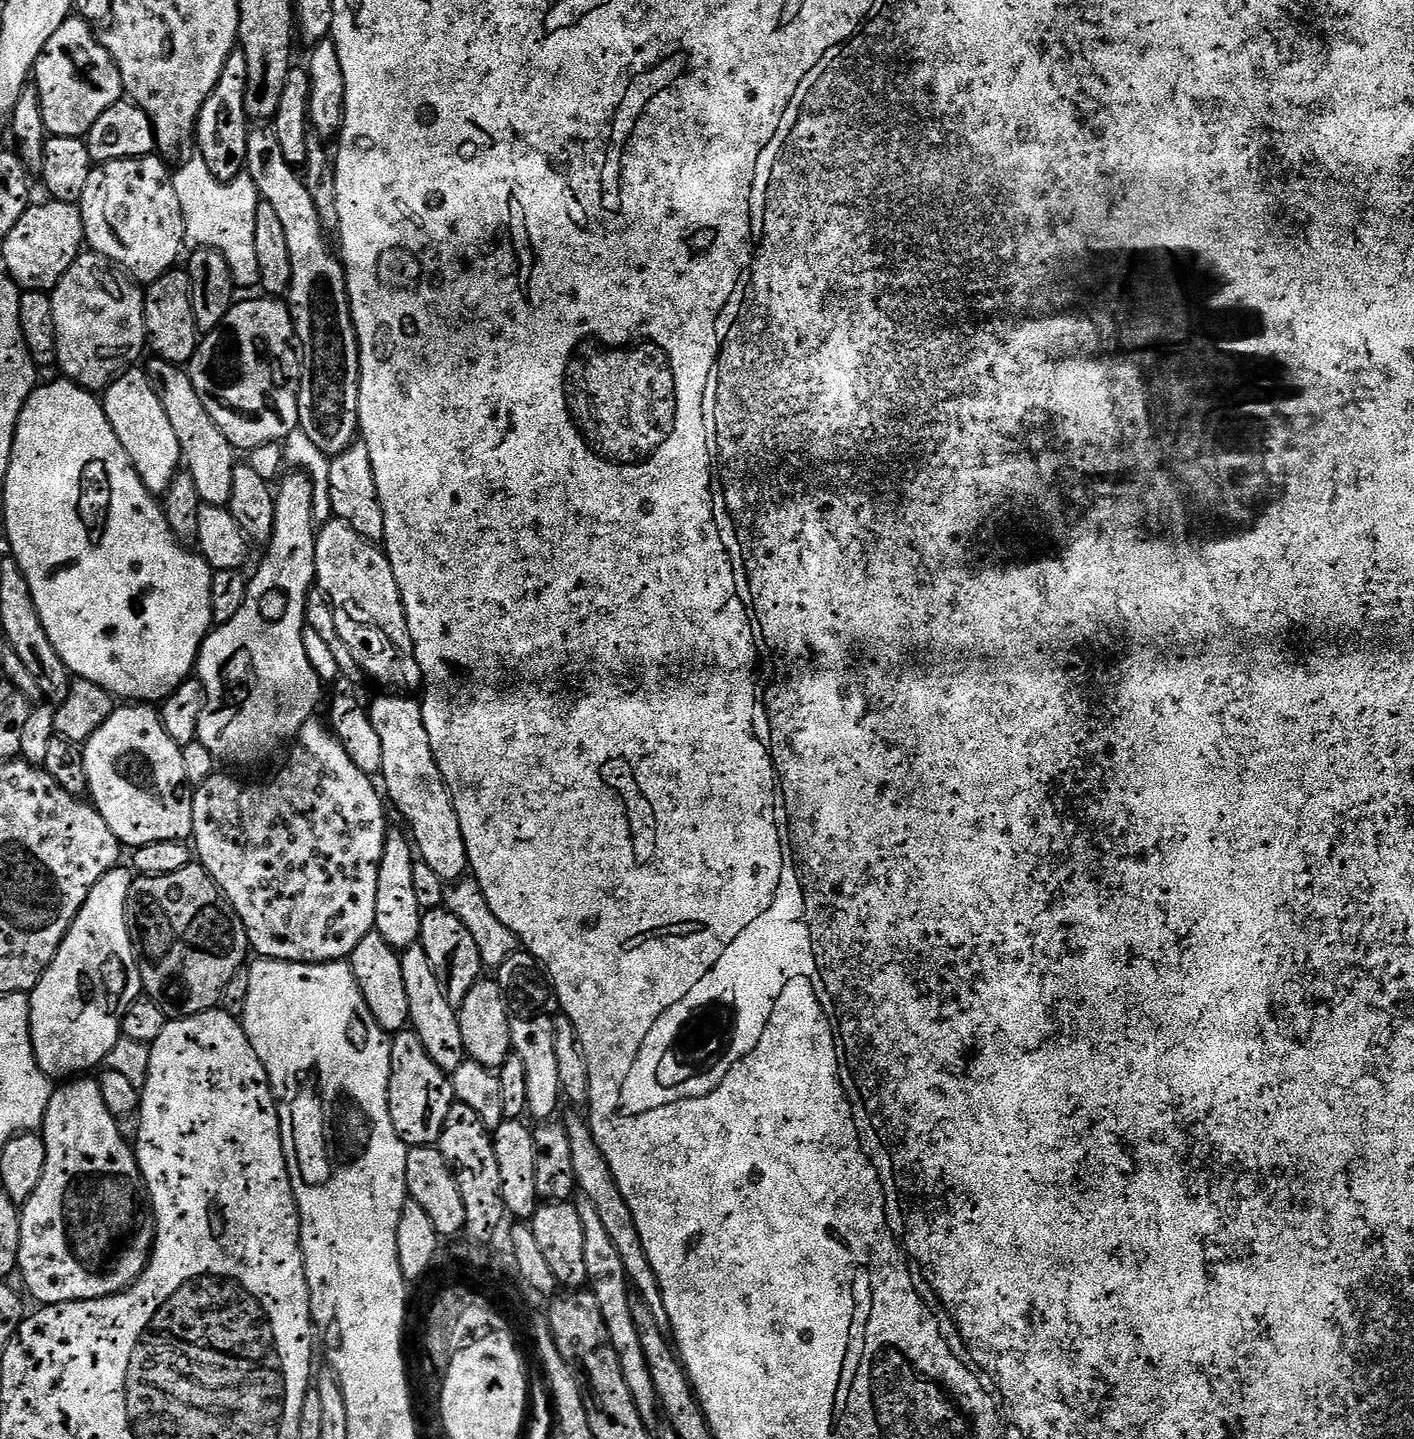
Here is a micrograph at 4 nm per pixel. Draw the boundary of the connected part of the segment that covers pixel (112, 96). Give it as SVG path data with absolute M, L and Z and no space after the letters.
M73 14L58 26L54 38L46 42L44 53L36 59L34 86L40 94L42 122L48 136L87 137L94 122L125 95L114 58L105 50L101 37L92 32L93 25Z

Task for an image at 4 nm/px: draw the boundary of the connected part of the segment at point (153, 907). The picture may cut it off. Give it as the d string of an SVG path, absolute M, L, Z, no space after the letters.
M199 862L174 870L174 874L137 875L128 895L126 915L128 933L132 935L138 957L143 991L164 1011L165 1017L196 1016L200 1012L213 1011L223 1001L226 982L230 982L230 978L234 978L236 971L245 967L249 959L248 935L242 918Z

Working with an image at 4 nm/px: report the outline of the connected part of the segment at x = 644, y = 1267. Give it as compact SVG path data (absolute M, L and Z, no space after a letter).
M572 1110L568 1117L562 1120L566 1130L566 1138L570 1138L570 1158L574 1162L574 1174L576 1175L576 1187L585 1199L594 1202L594 1210L602 1218L606 1225L606 1231L610 1234L610 1242L618 1250L622 1257L622 1266L626 1266L629 1285L639 1294L646 1305L653 1311L654 1318L660 1325L667 1325L668 1315L666 1306L662 1302L662 1290L658 1286L658 1278L650 1266L650 1258L646 1258L646 1250L642 1246L642 1238L638 1234L638 1226L634 1222L634 1214L630 1214L630 1206L626 1206L626 1198L622 1198L622 1190L610 1170L610 1162L606 1162L606 1154L598 1146L598 1142L592 1133L592 1126L579 1111Z

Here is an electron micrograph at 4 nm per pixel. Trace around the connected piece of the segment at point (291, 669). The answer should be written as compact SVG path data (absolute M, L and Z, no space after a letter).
M288 471L279 477L274 492L274 530L266 546L268 553L264 561L257 566L256 573L251 573L246 602L242 602L242 610L238 610L230 622L219 625L212 630L216 632L205 638L204 653L200 656L198 679L204 686L204 705L200 707L196 738L220 762L233 760L236 764L256 764L266 759L279 744L287 745L300 733L304 723L313 719L315 712L312 711L320 700L322 676L314 661L306 658L304 645L307 600L316 584L318 517L314 486L307 472Z

